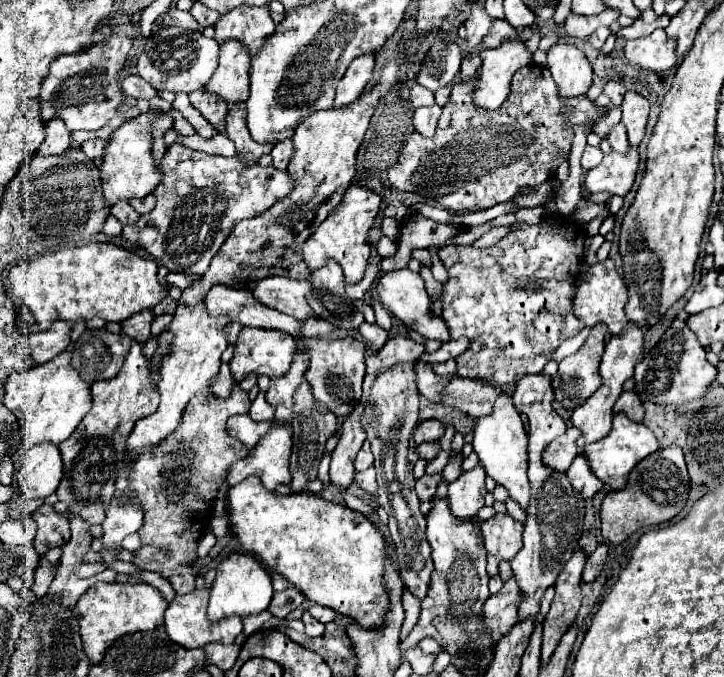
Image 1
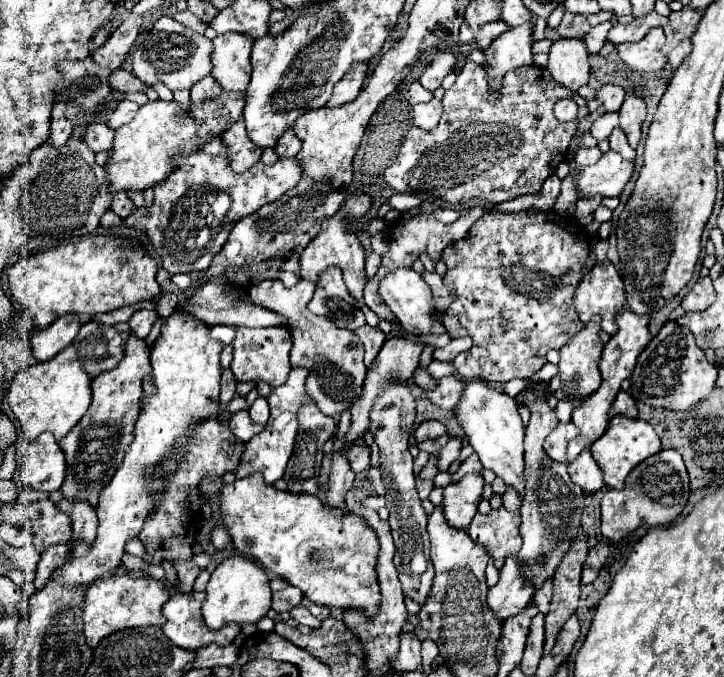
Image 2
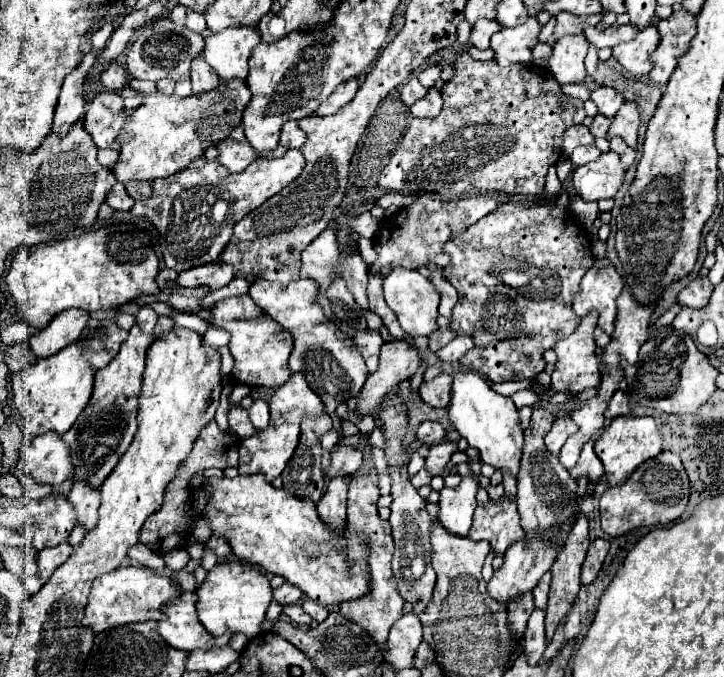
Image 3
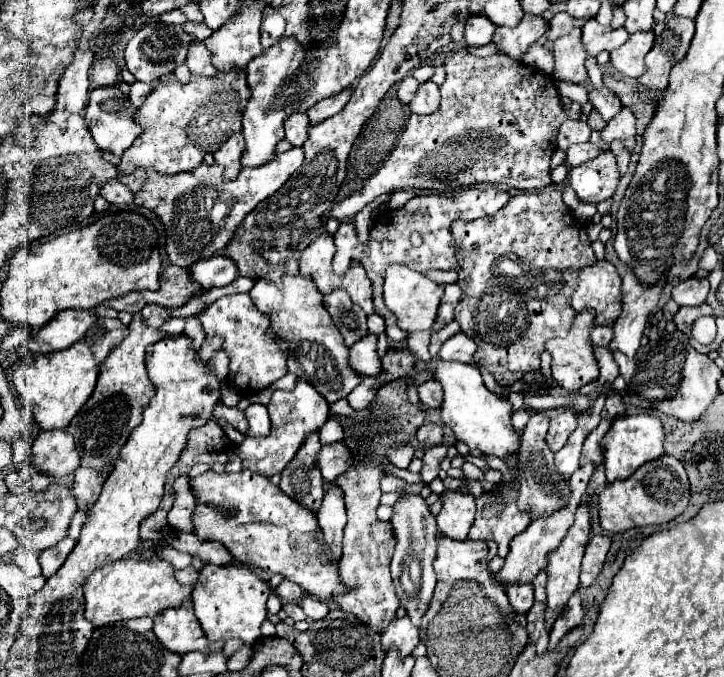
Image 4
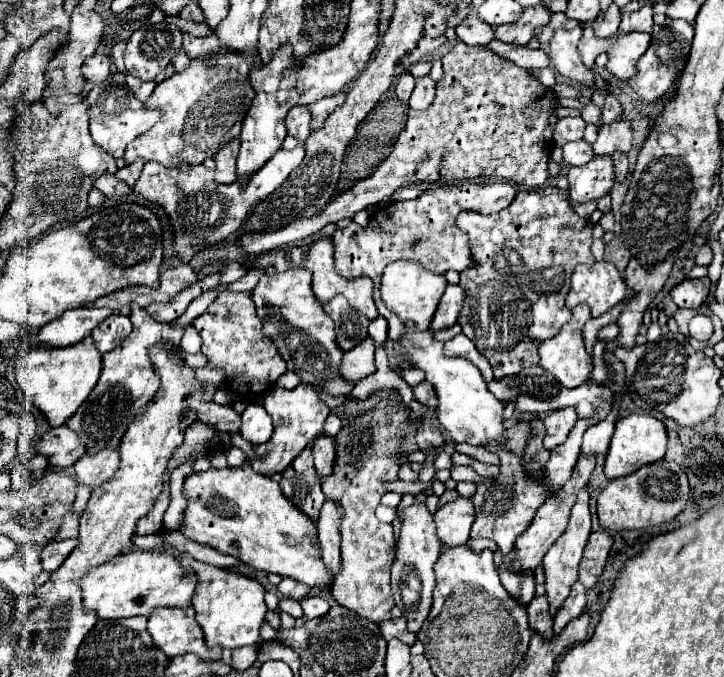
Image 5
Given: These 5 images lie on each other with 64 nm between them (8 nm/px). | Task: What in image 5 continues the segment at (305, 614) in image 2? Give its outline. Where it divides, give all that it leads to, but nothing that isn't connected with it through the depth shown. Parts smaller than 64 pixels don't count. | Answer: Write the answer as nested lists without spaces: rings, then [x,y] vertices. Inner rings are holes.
[[[282,598],[282,600],[278,602],[278,610],[280,610],[280,612],[288,612],[288,614],[294,616],[294,618],[300,618],[300,616],[302,616],[300,604],[298,604],[296,600],[290,600],[290,598]]]

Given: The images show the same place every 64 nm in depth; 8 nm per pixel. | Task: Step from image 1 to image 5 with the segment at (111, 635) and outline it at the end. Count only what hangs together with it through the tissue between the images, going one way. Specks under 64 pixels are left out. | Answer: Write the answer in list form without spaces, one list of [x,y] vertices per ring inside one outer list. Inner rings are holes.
[[[130,550],[92,568],[80,580],[84,608],[94,610],[98,618],[130,618],[150,616],[156,606],[188,608],[196,588],[196,572],[192,566],[182,566],[180,556],[172,550]]]

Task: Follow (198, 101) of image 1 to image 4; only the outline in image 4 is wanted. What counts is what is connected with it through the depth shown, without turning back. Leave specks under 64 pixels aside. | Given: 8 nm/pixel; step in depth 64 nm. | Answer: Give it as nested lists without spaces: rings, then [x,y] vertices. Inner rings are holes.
[[[202,40],[192,42],[192,48],[188,48],[186,64],[192,74],[202,74],[202,76],[216,76],[216,68],[212,64],[212,54],[208,52],[206,44]]]

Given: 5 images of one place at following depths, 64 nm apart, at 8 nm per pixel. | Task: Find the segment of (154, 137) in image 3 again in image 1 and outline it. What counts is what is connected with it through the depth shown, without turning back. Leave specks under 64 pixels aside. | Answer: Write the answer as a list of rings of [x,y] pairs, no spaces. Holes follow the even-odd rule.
[[[150,110],[140,114],[138,118],[122,124],[118,130],[112,132],[110,136],[110,144],[104,150],[104,162],[100,166],[100,180],[102,180],[102,188],[104,188],[104,198],[108,200],[108,204],[114,204],[116,200],[124,198],[144,198],[146,194],[154,192],[156,184],[160,184],[162,180],[162,172],[160,172],[160,164],[158,160],[154,160],[154,132],[152,132],[152,122],[156,118],[166,116],[166,112],[160,110]]]

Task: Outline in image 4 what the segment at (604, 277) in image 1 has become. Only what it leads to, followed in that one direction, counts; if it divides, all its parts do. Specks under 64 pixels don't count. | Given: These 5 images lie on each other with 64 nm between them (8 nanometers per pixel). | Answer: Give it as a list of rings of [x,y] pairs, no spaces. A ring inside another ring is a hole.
[[[602,260],[580,270],[570,306],[576,312],[582,308],[592,308],[596,312],[596,324],[612,326],[620,314],[620,300],[622,278],[610,262]]]

